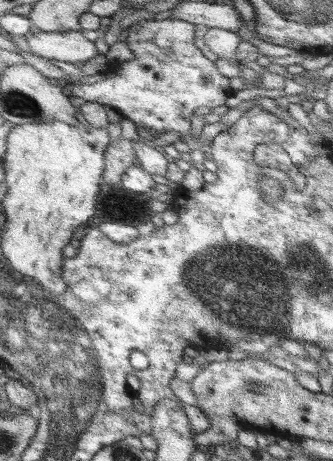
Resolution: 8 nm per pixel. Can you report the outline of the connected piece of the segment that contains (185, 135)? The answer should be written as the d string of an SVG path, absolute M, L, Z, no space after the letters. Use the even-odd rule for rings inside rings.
M163 19L163 21L147 21L141 27L131 27L127 29L127 45L133 51L133 59L115 65L115 71L105 77L99 79L95 83L83 83L83 85L69 85L71 95L75 97L77 103L97 103L101 107L111 107L115 113L119 113L123 119L135 123L137 129L149 133L151 141L159 139L161 135L167 133L175 133L179 135L179 141L183 145L193 147L195 139L191 135L191 117L199 107L223 107L227 97L231 97L231 89L229 89L229 79L223 77L215 63L211 63L209 59L205 59L199 49L193 45L193 35L195 29L193 25L189 25L187 21L179 21L179 19ZM161 49L171 49L169 55L165 55Z

